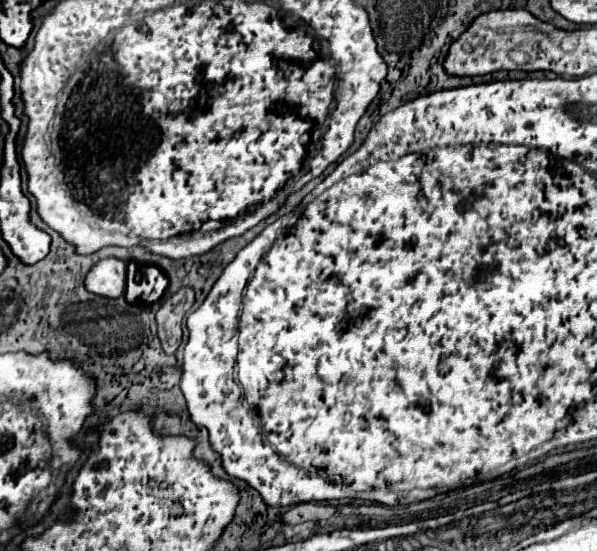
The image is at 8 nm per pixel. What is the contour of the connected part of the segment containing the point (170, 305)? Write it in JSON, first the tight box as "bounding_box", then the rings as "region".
{"bounding_box":[157,286,195,354],"region":[[[181,286],[173,296],[169,296],[157,312],[159,340],[165,354],[173,354],[181,344],[181,324],[185,314],[195,302],[195,290],[191,286]]]}

